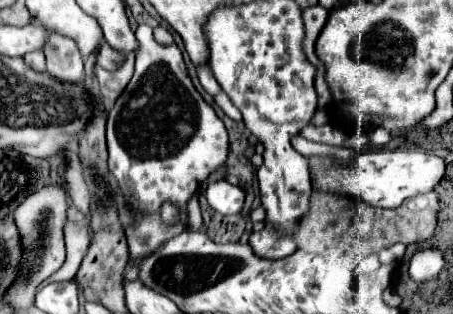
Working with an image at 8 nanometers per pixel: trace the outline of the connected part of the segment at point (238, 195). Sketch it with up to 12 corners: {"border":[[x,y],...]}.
{"border":[[209,182],[205,198],[219,214],[239,214],[245,202],[241,186]]}

